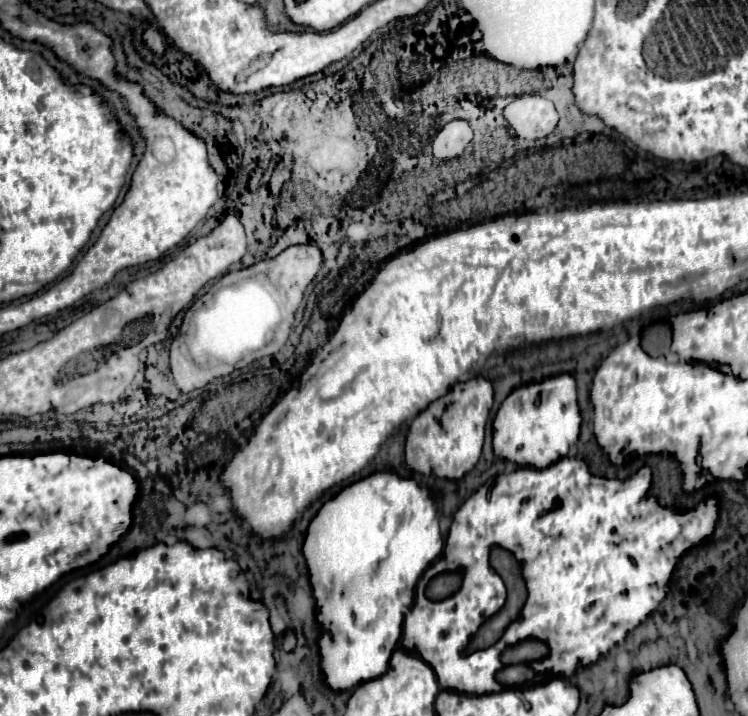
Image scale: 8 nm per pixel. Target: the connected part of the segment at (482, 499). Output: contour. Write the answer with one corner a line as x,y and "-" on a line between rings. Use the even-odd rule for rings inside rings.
560,459
542,471
516,469
514,473
498,475
488,481
456,509
448,527
444,555
430,567
430,573
458,571
464,567
466,571
462,575
460,591
444,601
438,601
436,607
428,609
428,615
406,615
400,645
406,651
416,653
434,669
442,689
466,695
498,693
502,689
496,683
496,673
502,669
500,653
524,639
538,639
546,643
550,651
542,661
532,663
536,673
534,681
570,677
578,669
596,663
610,651
610,647
622,643
624,637
658,607
680,555
696,545
696,541
704,541
704,537
712,533
712,525
716,525
716,499
708,499
686,515
680,515
674,509
658,507
652,497
646,499
650,479
650,467
642,467
634,477
618,481
590,475
586,463
580,459
-
492,545
508,549
522,565
528,601
524,603
520,617
506,627
504,635
490,649
476,651
466,657
464,647
470,637
478,631
480,623
498,613
506,601
506,585
488,563
488,551

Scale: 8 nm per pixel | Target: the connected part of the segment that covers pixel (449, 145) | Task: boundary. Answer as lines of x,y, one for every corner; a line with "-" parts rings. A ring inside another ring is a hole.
464,119
448,121
432,141
434,157
452,159
452,157
462,155
462,151
472,141
472,137
474,137
474,129
468,121

